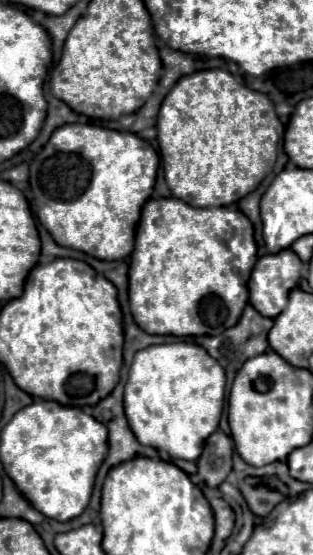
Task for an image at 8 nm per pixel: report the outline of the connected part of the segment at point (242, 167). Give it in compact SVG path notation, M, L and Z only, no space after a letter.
M220 68L182 76L164 98L156 128L164 176L172 196L200 208L230 206L250 194L272 170L277 158L278 142L285 132L284 125L274 112L274 104L266 94L236 82L230 72Z

